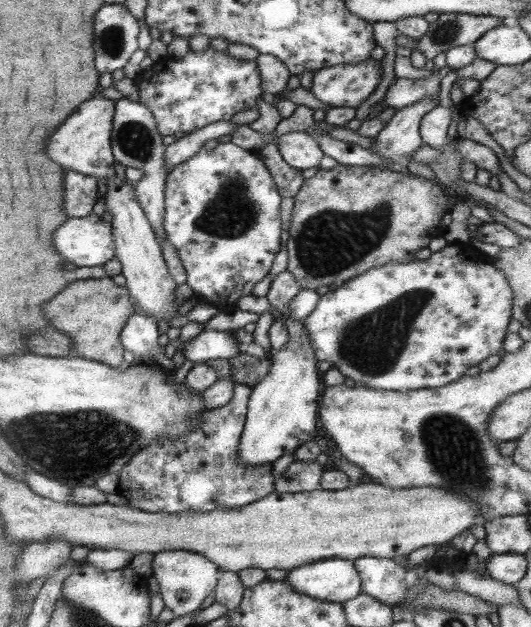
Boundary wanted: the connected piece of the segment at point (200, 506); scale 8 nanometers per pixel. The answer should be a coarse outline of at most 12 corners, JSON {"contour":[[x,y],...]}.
{"contour":[[251,389],[156,440],[117,472],[153,514],[240,508],[270,463],[237,456]]}

